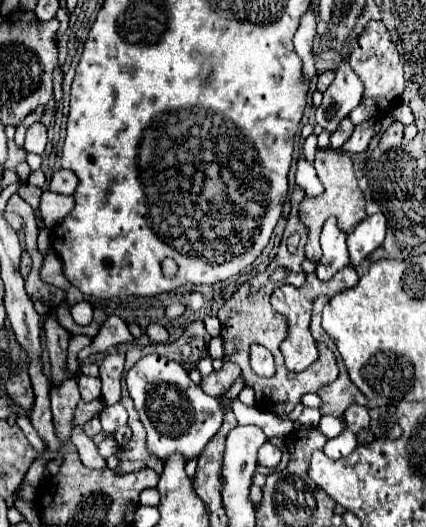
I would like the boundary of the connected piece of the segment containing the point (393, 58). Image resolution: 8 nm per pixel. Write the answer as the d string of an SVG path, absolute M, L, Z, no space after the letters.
M369 21L359 35L357 43L351 47L349 53L349 65L357 73L357 77L365 85L365 93L361 99L361 105L349 115L349 119L359 125L367 119L379 119L381 115L387 115L389 105L397 103L405 91L405 79L403 79L403 65L399 63L399 53L391 41L391 35L383 21Z

